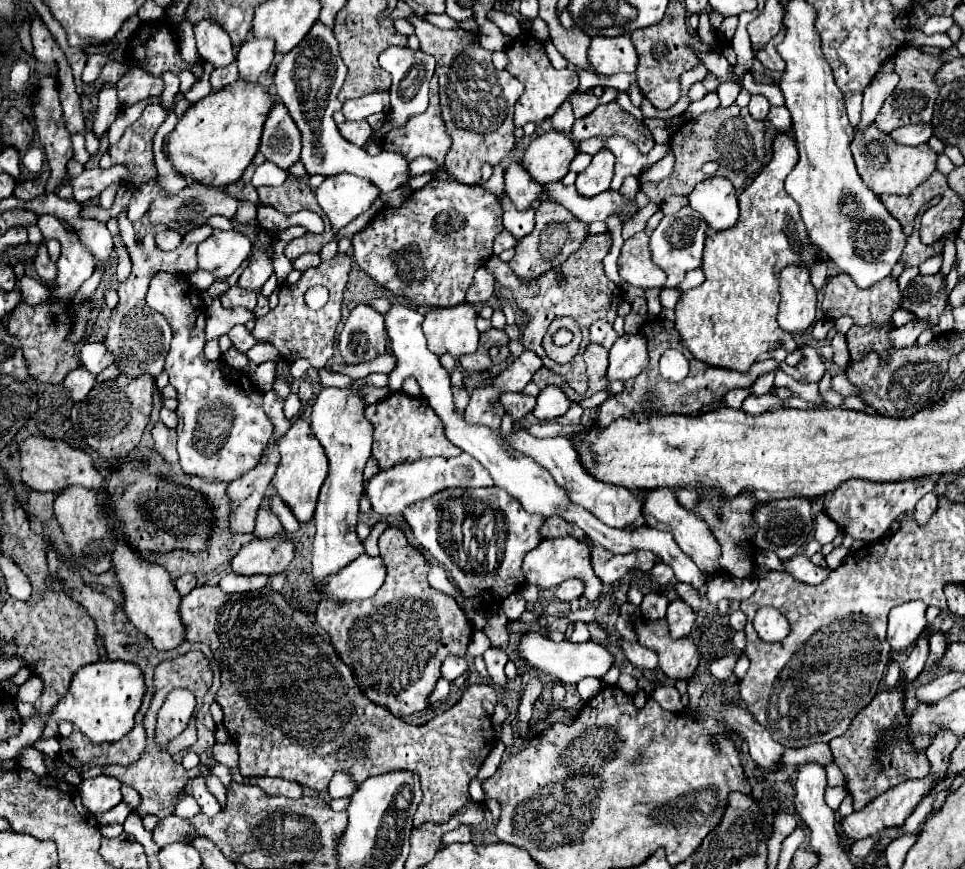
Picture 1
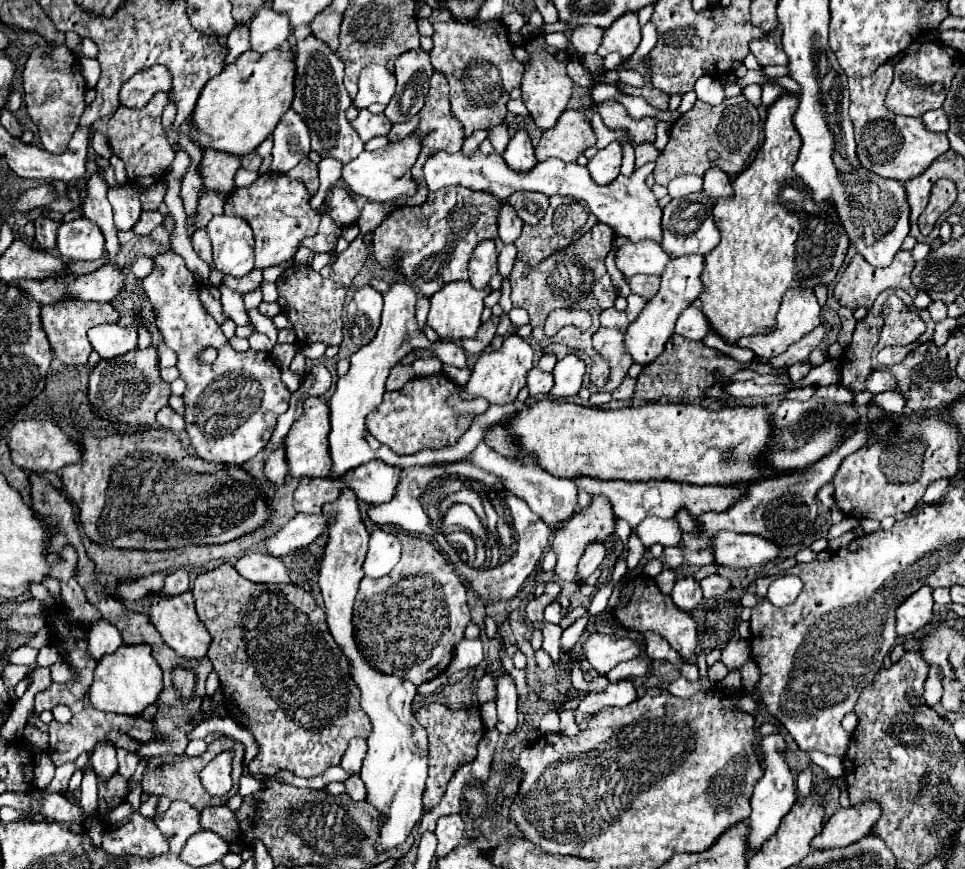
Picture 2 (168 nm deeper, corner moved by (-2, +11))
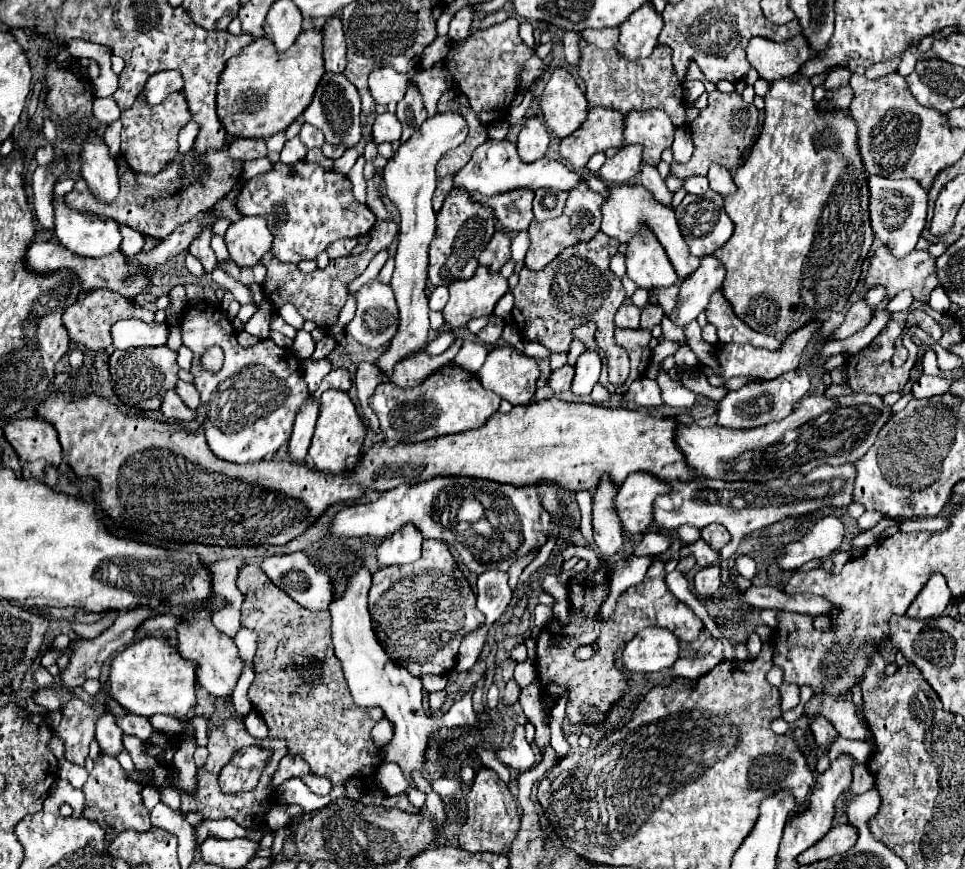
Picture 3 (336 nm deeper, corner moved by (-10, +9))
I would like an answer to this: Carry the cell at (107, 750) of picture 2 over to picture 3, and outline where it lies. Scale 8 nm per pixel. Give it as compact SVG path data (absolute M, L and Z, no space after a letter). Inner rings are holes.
M105 713L99 721L97 721L97 741L99 747L105 755L117 757L123 749L123 733L121 729L115 725L115 717L111 713Z

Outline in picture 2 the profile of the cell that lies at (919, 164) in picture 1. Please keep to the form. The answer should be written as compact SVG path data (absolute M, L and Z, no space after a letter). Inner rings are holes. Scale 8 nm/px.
M881 65L869 77L849 77L849 91L851 91L851 107L849 117L853 119L855 127L855 141L857 141L857 157L861 165L881 177L909 181L921 175L931 161L939 155L949 151L949 139L945 133L927 131L921 119L917 117L901 117L895 115L891 109L885 109L885 93L893 79L893 65Z

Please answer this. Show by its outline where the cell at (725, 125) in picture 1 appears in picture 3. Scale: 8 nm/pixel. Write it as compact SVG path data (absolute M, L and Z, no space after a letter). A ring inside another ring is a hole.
M713 91L709 95L709 105L699 111L699 117L695 121L689 123L689 131L693 135L695 153L689 163L677 163L677 161L671 163L673 177L687 179L693 175L707 175L707 171L713 163L719 163L725 169L735 171L743 163L745 155L749 153L749 149L753 147L753 143L757 139L759 111L753 103L745 103L739 93L725 95L725 93Z

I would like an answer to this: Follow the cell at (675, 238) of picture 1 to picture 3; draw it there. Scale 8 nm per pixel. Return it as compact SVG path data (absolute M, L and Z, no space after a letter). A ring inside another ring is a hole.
M707 191L703 195L685 195L685 199L681 201L681 205L675 211L677 211L677 223L681 229L681 235L683 235L685 243L689 245L689 251L695 257L713 255L713 251L723 247L733 235L735 225L723 209L723 197L715 191Z

